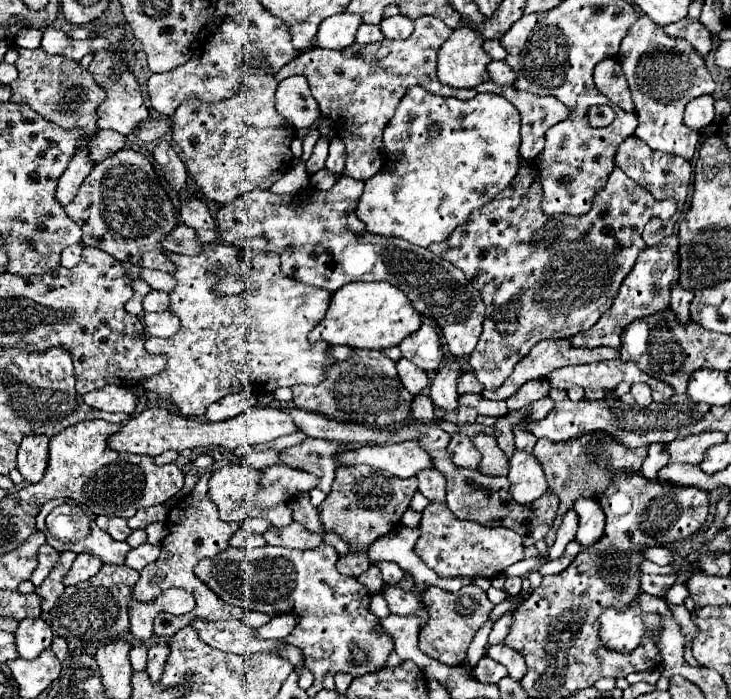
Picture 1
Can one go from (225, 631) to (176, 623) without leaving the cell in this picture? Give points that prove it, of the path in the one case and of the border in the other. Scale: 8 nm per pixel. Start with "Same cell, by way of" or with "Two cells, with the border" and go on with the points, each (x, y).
Two cells, with the border (189, 625), (190, 620), (198, 618), (207, 621), (234, 620), (234, 622), (244, 622)

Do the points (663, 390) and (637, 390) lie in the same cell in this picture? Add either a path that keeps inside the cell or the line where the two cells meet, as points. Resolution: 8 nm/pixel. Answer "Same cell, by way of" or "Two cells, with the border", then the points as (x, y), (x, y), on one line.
Two cells, with the border (646, 383), (651, 388), (654, 400)

